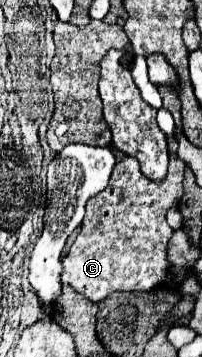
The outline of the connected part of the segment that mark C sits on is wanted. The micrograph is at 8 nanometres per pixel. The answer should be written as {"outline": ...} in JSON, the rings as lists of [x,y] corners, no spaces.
{"outline":[[[124,157],[118,161],[108,187],[86,203],[80,233],[62,259],[62,283],[74,287],[92,303],[100,303],[114,291],[152,291],[164,283],[166,251],[172,237],[166,211],[180,201],[182,179],[184,163],[178,157],[170,157],[168,175],[160,183],[146,179],[136,159]]]}

